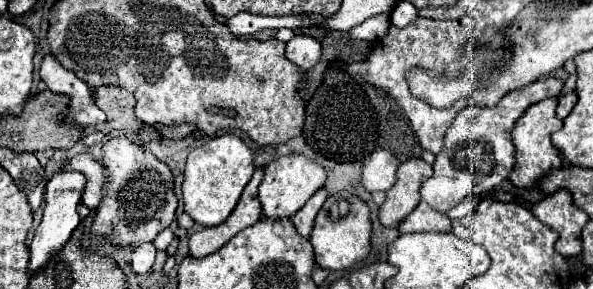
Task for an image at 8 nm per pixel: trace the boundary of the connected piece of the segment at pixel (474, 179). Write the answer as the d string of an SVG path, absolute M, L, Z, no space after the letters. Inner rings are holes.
M550 76L546 80L532 82L520 90L506 94L494 108L464 108L458 118L454 118L452 126L444 136L444 150L436 156L432 178L428 178L420 188L422 200L428 202L434 210L446 214L458 202L472 194L488 194L500 190L516 162L514 146L510 140L514 122L534 102L550 96L560 96L562 86L564 82L560 82L556 76Z

